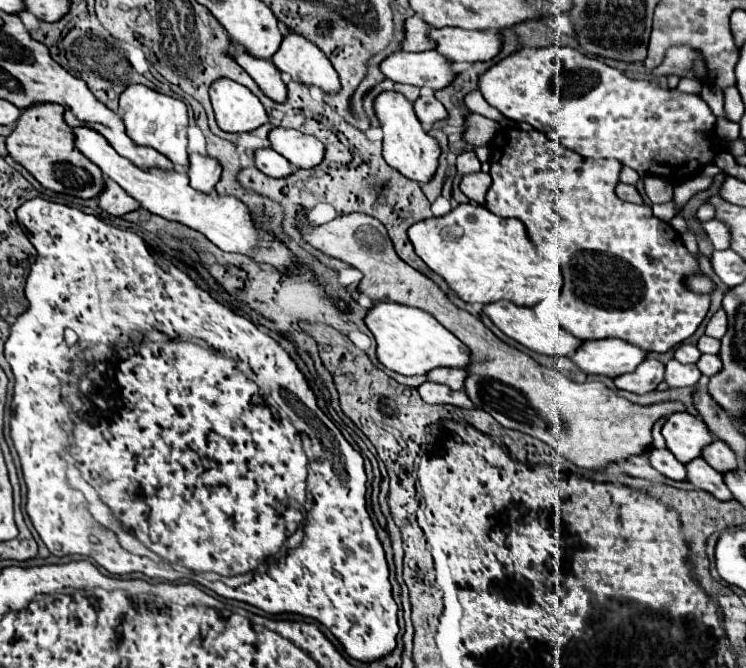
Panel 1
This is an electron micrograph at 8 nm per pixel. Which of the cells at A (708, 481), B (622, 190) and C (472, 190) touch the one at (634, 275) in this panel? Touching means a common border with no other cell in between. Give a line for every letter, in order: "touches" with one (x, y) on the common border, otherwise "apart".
A: apart
B: touches (624, 199)
C: touches (489, 188)

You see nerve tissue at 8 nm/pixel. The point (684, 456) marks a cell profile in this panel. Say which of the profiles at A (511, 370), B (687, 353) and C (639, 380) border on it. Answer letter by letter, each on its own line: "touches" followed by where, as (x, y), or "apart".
A: touches (675, 411)
B: apart
C: apart

